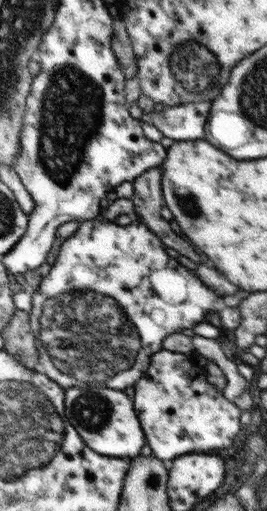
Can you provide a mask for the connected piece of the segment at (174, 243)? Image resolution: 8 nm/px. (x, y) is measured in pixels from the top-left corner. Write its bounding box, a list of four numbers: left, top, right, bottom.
[133,165,201,263]

